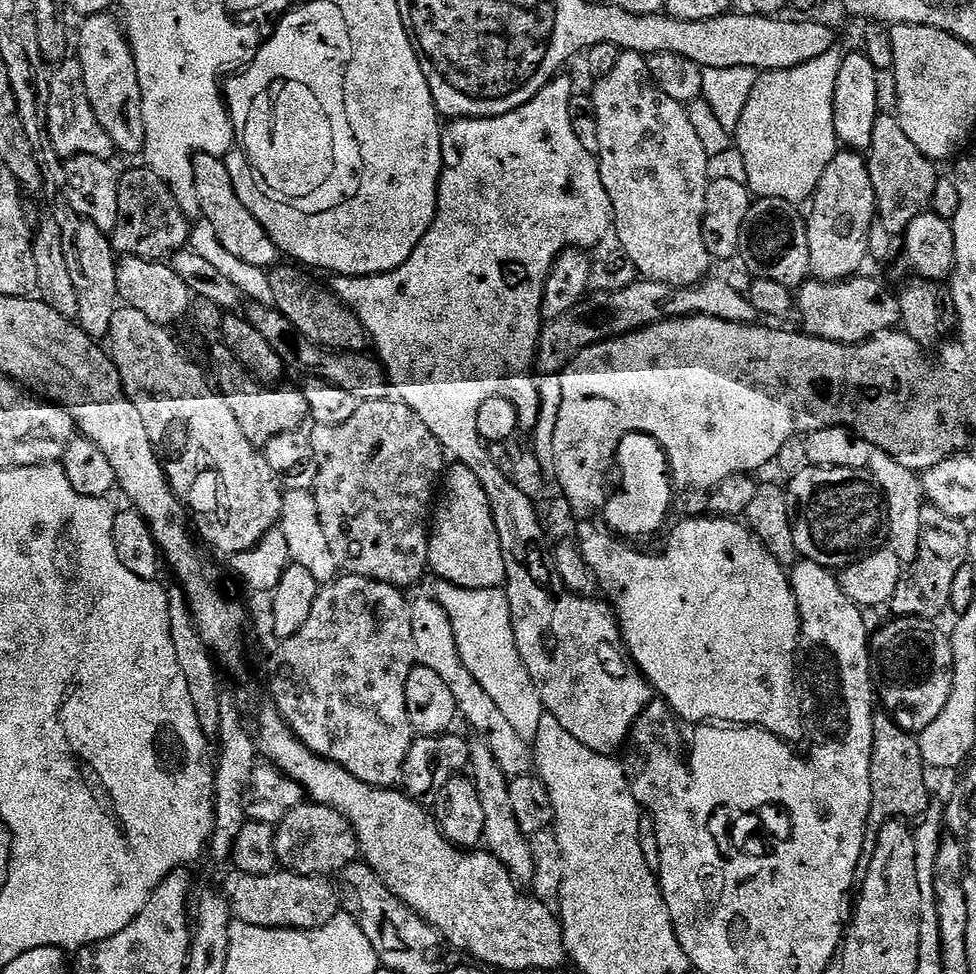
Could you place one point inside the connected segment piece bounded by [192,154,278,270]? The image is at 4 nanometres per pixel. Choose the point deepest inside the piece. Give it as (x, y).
(220, 207)

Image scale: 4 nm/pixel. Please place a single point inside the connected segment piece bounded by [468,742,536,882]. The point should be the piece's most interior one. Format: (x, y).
(503, 839)

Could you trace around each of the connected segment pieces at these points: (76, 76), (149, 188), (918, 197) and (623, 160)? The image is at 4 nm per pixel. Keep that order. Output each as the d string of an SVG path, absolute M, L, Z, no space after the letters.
M65 58L55 65L52 81L46 84L46 103L42 108L48 142L56 155L61 158L69 156L93 156L111 161L114 149L110 138L98 122L84 89L84 75L79 59Z
M147 166L132 168L116 182L118 212L116 225L110 233L113 253L121 257L163 261L189 243L190 220L178 206L175 194Z
M880 114L874 126L873 142L866 152L868 173L876 195L878 222L894 237L899 237L932 203L938 175L937 165L906 138L899 119L895 115Z
M621 52L614 70L595 81L596 89L592 92L592 112L596 115L596 144L600 147L598 163L602 174L602 182L606 186L606 194L612 203L614 236L616 232L621 246L624 247L623 255L633 264L637 273L643 279L653 280L659 284L668 284L672 288L689 288L692 284L698 284L705 279L709 275L708 267L713 267L714 264L712 257L709 256L706 246L702 242L702 230L700 229L700 217L704 207L704 191L707 190L710 183L710 175L708 176L710 157L706 154L706 150L702 150L702 141L698 139L694 126L690 126L687 107L679 104L674 98L662 94L662 90L652 83L651 78L652 75L648 69L648 61L645 57L639 56L637 52Z

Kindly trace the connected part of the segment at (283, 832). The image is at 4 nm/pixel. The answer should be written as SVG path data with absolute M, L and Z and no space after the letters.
M301 802L275 825L276 859L281 869L297 872L303 876L331 877L348 864L357 863L360 843L352 825L332 808Z

